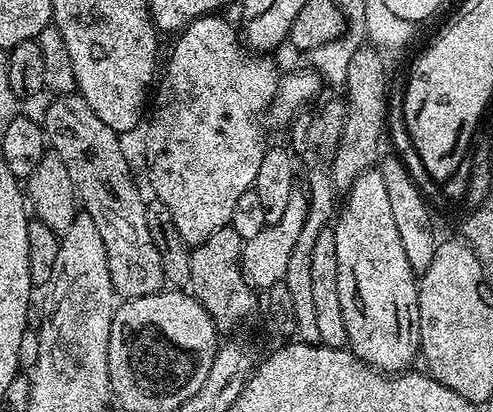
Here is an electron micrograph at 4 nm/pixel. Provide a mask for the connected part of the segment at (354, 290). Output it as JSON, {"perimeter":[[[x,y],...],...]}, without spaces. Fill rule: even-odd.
{"perimeter":[[[370,170],[355,178],[348,192],[344,193],[343,203],[332,229],[335,234],[339,306],[343,310],[343,326],[347,326],[348,351],[379,372],[396,374],[406,371],[412,365],[409,363],[418,359],[421,346],[417,305],[419,280],[411,270],[411,262],[407,262],[407,254],[403,251],[403,241],[399,238],[395,217],[391,215],[387,186],[383,183],[380,170]]]}

